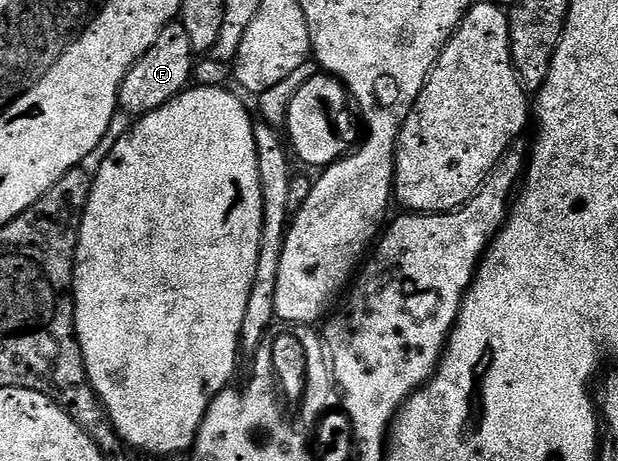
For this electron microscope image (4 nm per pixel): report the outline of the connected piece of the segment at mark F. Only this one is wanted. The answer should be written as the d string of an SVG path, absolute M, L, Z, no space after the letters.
M178 21L166 24L158 41L150 45L148 52L128 70L126 77L120 82L119 110L133 117L139 117L154 113L154 109L162 109L162 105L187 91L193 82L192 58L194 52L186 29L182 29Z

